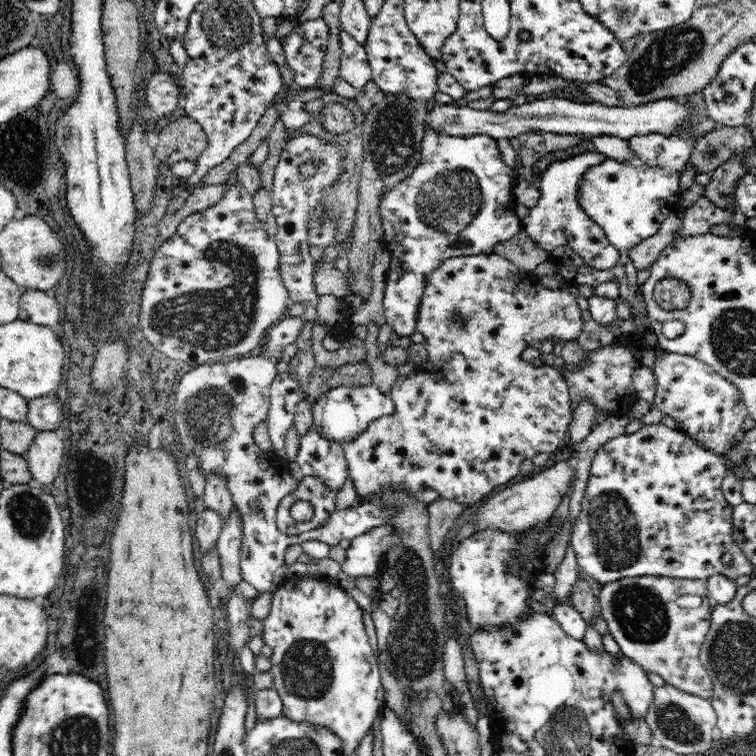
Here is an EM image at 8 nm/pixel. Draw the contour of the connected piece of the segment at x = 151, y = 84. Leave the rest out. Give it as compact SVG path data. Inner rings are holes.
M155 73L146 80L145 97L147 104L154 109L159 118L172 114L182 96L180 86L168 74Z

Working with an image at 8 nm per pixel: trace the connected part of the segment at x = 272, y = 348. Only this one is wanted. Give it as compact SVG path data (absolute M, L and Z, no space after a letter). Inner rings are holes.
M286 315L280 322L274 324L268 330L268 338L263 346L265 354L262 354L262 357L268 357L274 363L280 362L284 356L284 347L292 342L297 342L303 324L304 321L301 317L291 317L290 315Z

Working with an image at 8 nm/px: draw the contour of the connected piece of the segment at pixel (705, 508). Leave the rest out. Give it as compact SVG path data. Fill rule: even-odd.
M661 422L644 425L637 432L617 436L606 442L606 444L602 444L596 451L594 460L591 462L585 496L580 509L576 510L578 516L572 526L570 546L574 548L576 562L579 564L580 571L594 578L602 586L624 577L667 576L704 580L714 574L722 574L735 580L739 576L752 576L755 566L750 563L750 560L744 555L741 548L732 542L734 541L732 535L733 507L725 500L721 490L722 481L729 471L729 464L724 455L718 455L716 452L701 447L696 440L682 432L682 430L669 428ZM726 553L733 555L731 565L724 565L722 563L722 556Z

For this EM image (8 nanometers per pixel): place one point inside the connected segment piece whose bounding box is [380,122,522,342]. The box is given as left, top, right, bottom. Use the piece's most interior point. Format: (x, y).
(456, 203)

